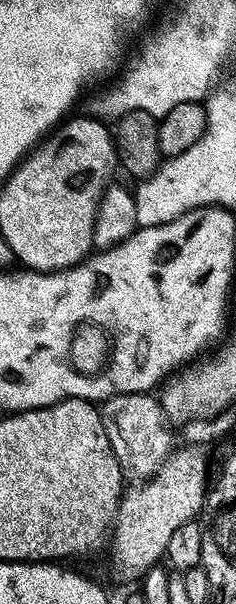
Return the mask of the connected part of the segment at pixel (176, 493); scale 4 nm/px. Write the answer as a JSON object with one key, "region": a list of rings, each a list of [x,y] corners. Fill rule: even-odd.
{"region":[[[197,445],[178,447],[167,456],[154,475],[124,491],[109,542],[113,570],[119,577],[135,581],[140,579],[166,555],[170,535],[177,527],[202,513],[209,488],[206,468]]]}

